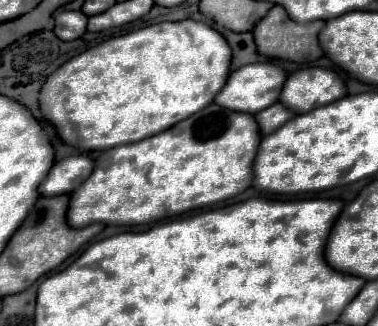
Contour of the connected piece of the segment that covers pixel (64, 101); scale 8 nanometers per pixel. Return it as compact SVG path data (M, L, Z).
M194 19L164 21L112 37L72 57L46 79L40 91L40 103L48 121L56 125L62 141L86 151L106 151L170 129L178 121L214 103L216 95L226 85L230 63L232 49L228 41L210 25Z

